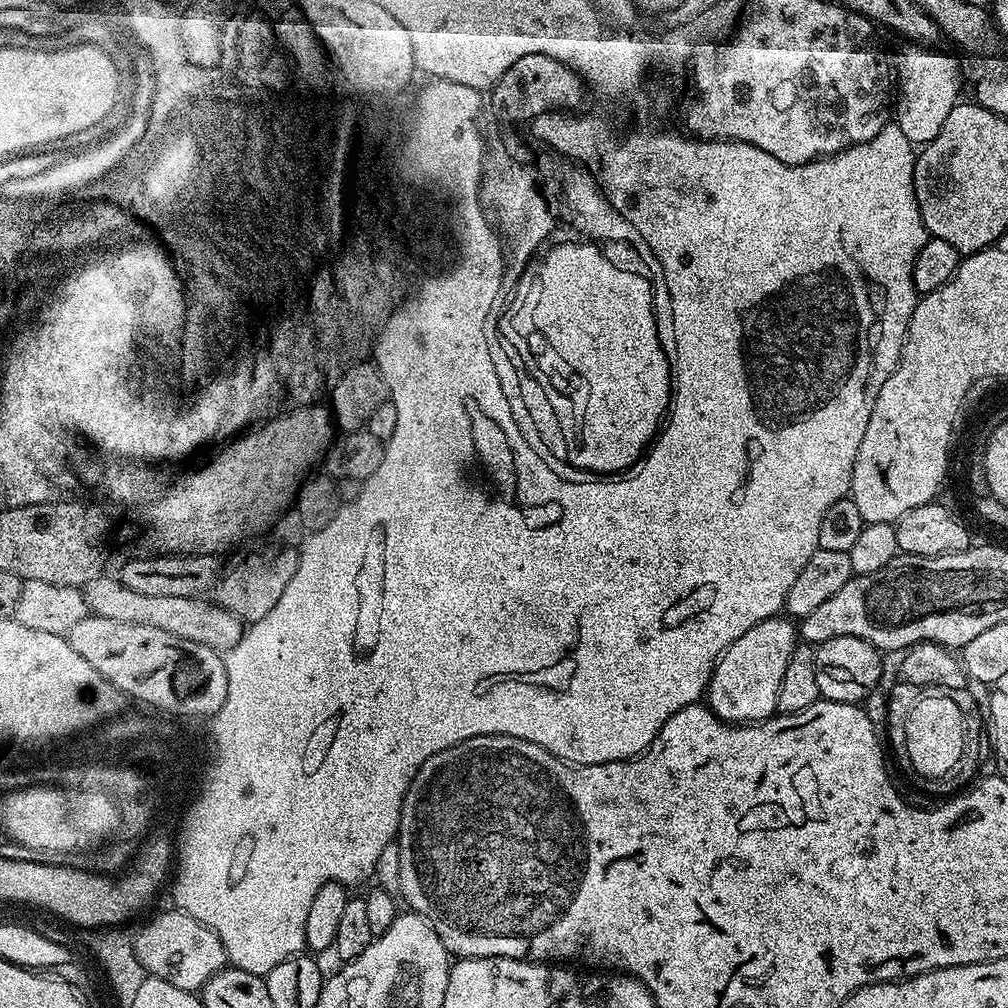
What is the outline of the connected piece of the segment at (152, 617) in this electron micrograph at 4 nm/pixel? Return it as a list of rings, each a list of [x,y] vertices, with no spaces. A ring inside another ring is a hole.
[[[97,574],[89,578],[84,585],[82,585],[82,591],[84,594],[84,600],[88,604],[88,611],[91,615],[101,616],[102,618],[115,618],[118,622],[130,622],[134,626],[158,626],[158,630],[166,630],[170,634],[174,634],[178,638],[183,640],[193,640],[199,644],[204,644],[206,647],[211,648],[213,652],[217,654],[227,654],[230,649],[234,647],[236,643],[242,638],[246,624],[245,621],[240,620],[230,610],[226,610],[220,604],[213,602],[211,599],[200,600],[204,598],[197,598],[196,596],[167,596],[166,594],[140,594],[138,590],[132,590],[130,586],[123,583],[120,580],[119,575],[112,574],[112,576],[104,576],[105,574]]]

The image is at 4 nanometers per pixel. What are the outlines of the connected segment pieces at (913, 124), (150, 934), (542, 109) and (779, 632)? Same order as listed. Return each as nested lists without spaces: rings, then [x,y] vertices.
[[[915,42],[903,46],[905,48],[894,56],[894,80],[898,85],[894,96],[894,123],[912,145],[923,146],[938,138],[942,122],[946,122],[950,110],[961,99],[960,64],[944,52],[935,52],[937,49],[932,46]]]
[[[171,911],[158,913],[140,933],[135,933],[137,958],[148,976],[170,982],[170,986],[178,986],[178,990],[199,993],[212,976],[226,968],[224,947],[218,934],[205,924],[190,918],[185,912]]]
[[[526,54],[526,58],[518,58],[506,74],[502,74],[500,81],[491,89],[490,95],[494,103],[500,107],[500,112],[508,122],[531,122],[538,115],[546,115],[547,112],[559,112],[561,110],[576,110],[576,107],[584,100],[586,84],[582,77],[570,66],[550,58],[546,54]]]
[[[777,614],[758,622],[758,626],[750,626],[742,638],[721,654],[713,667],[706,693],[706,703],[712,713],[730,724],[754,724],[777,715],[778,686],[782,686],[786,665],[797,643],[797,625],[783,615]]]

